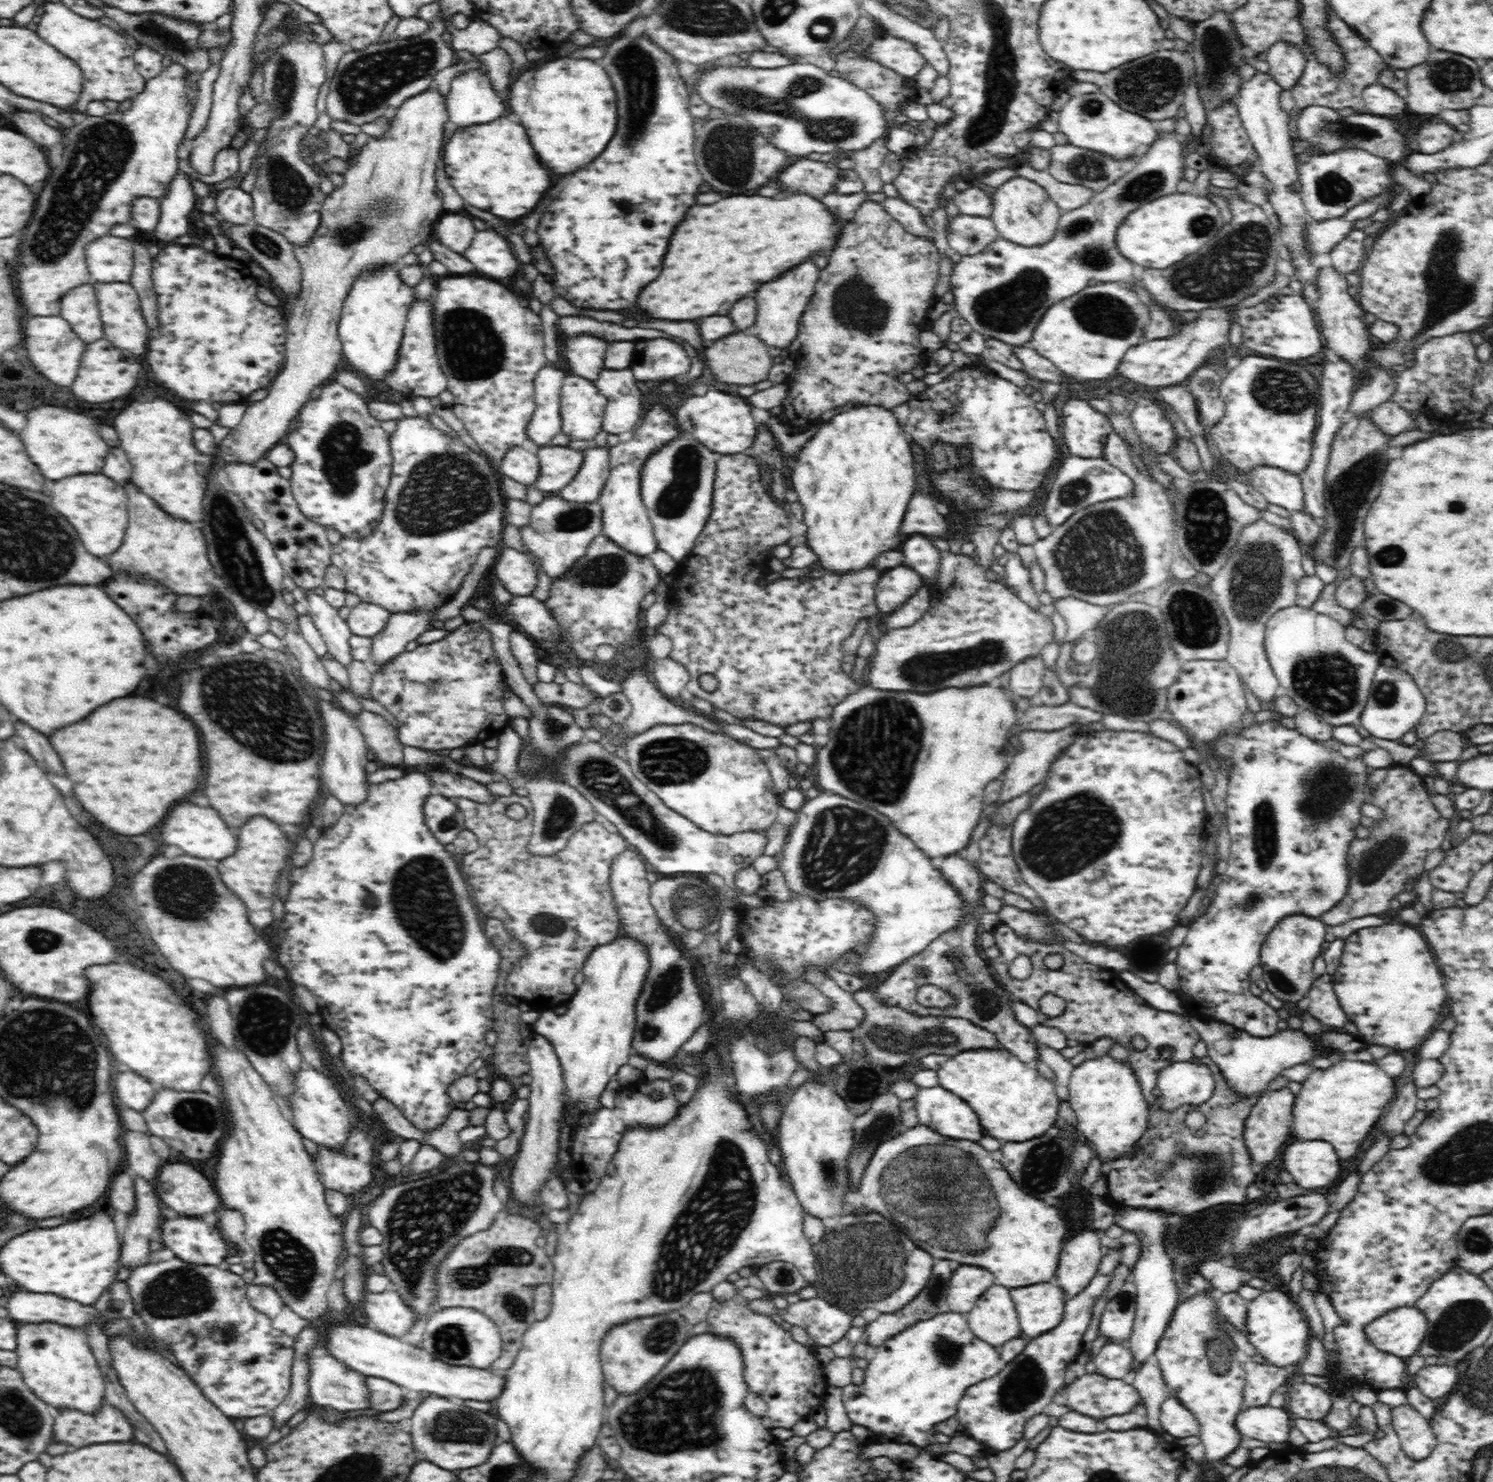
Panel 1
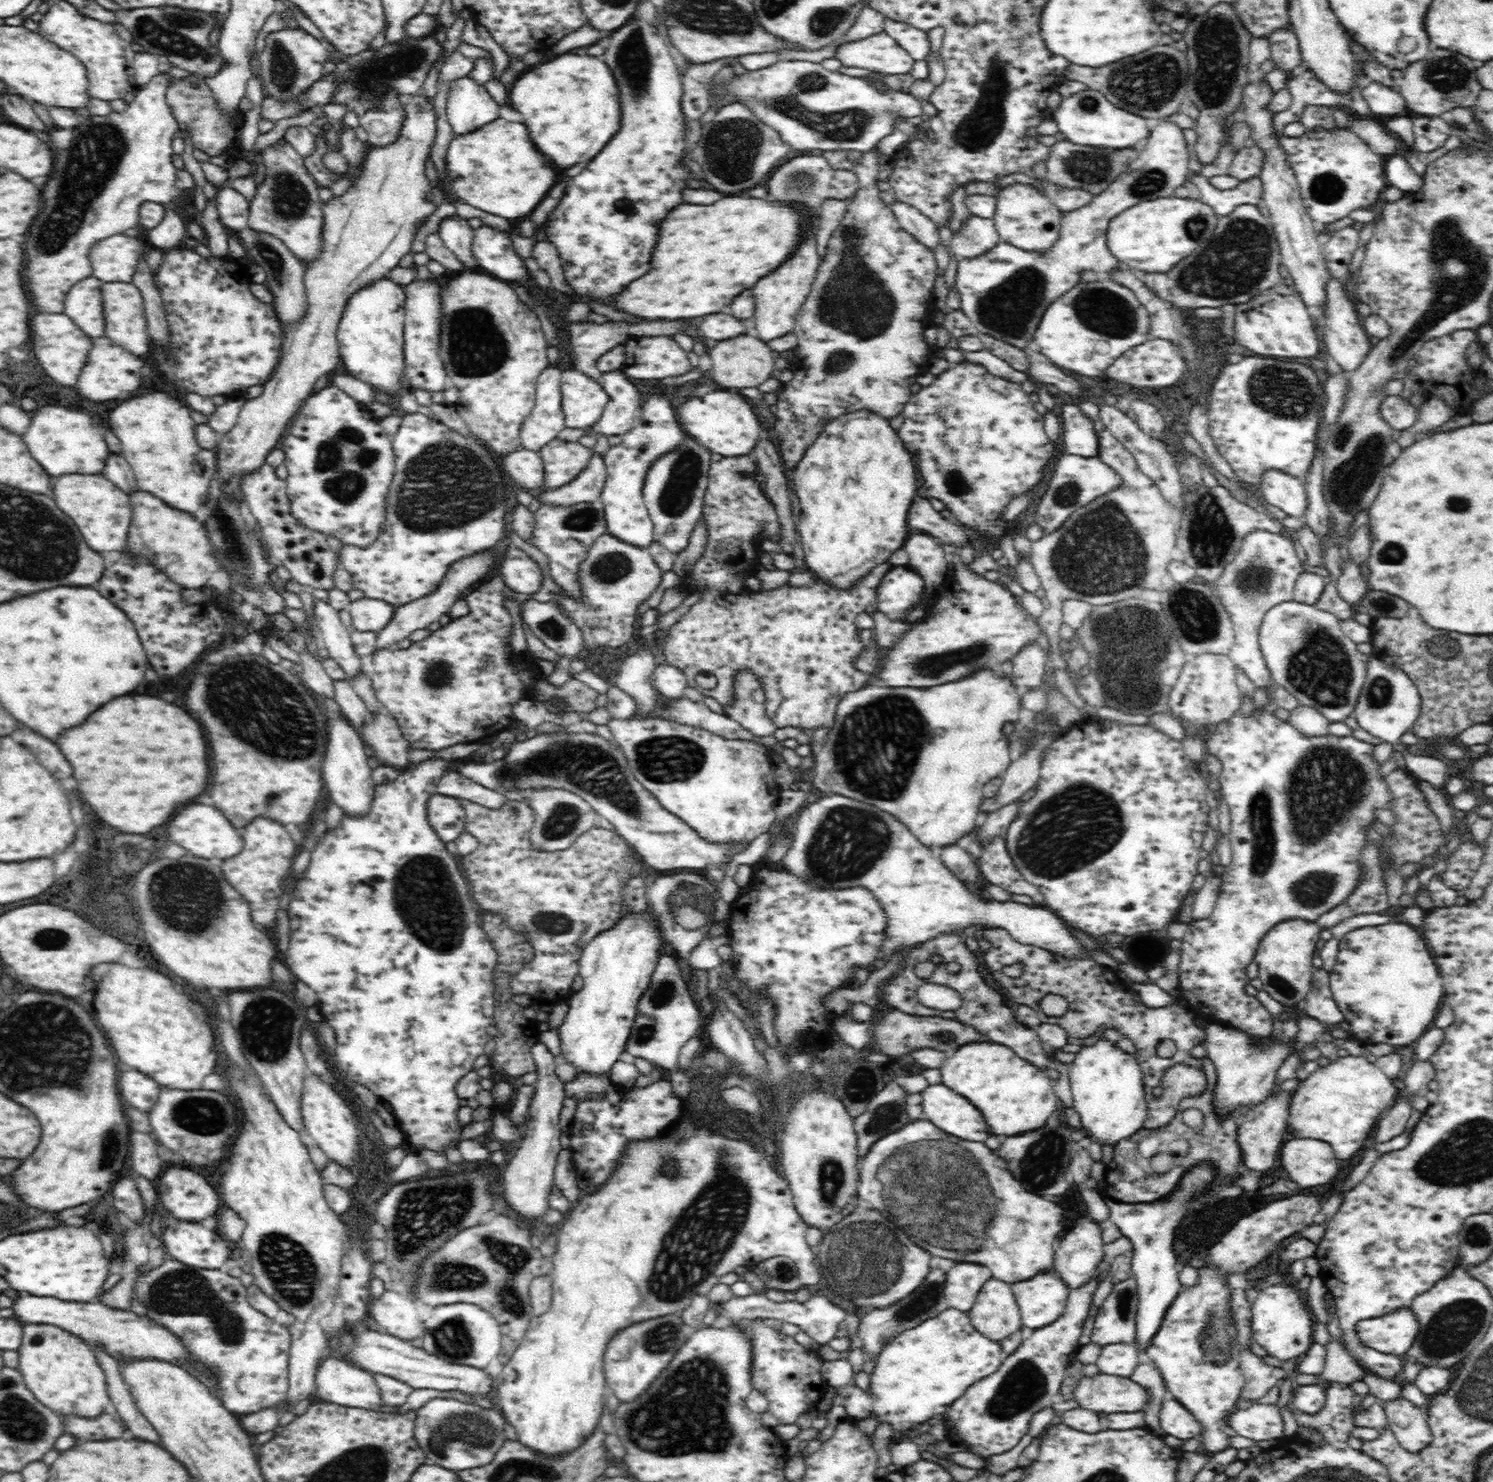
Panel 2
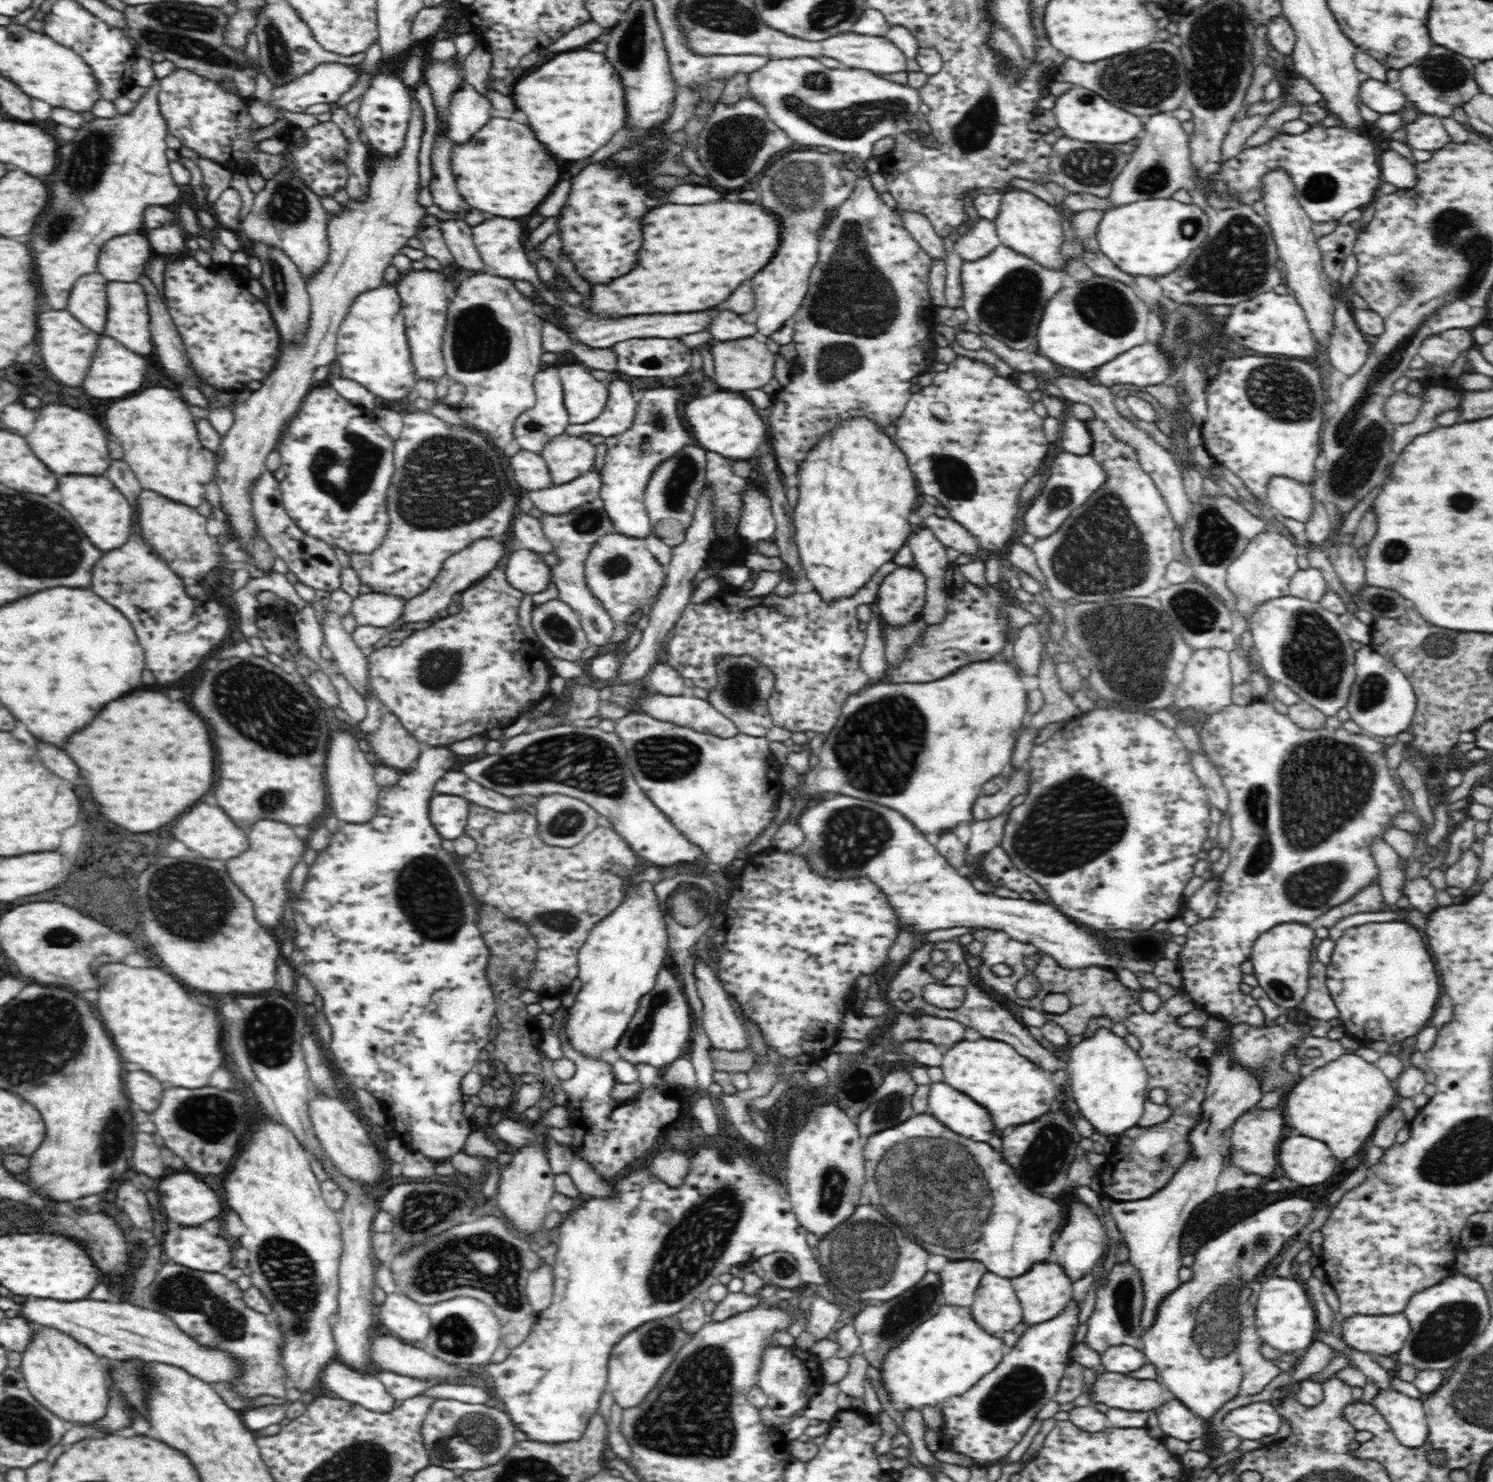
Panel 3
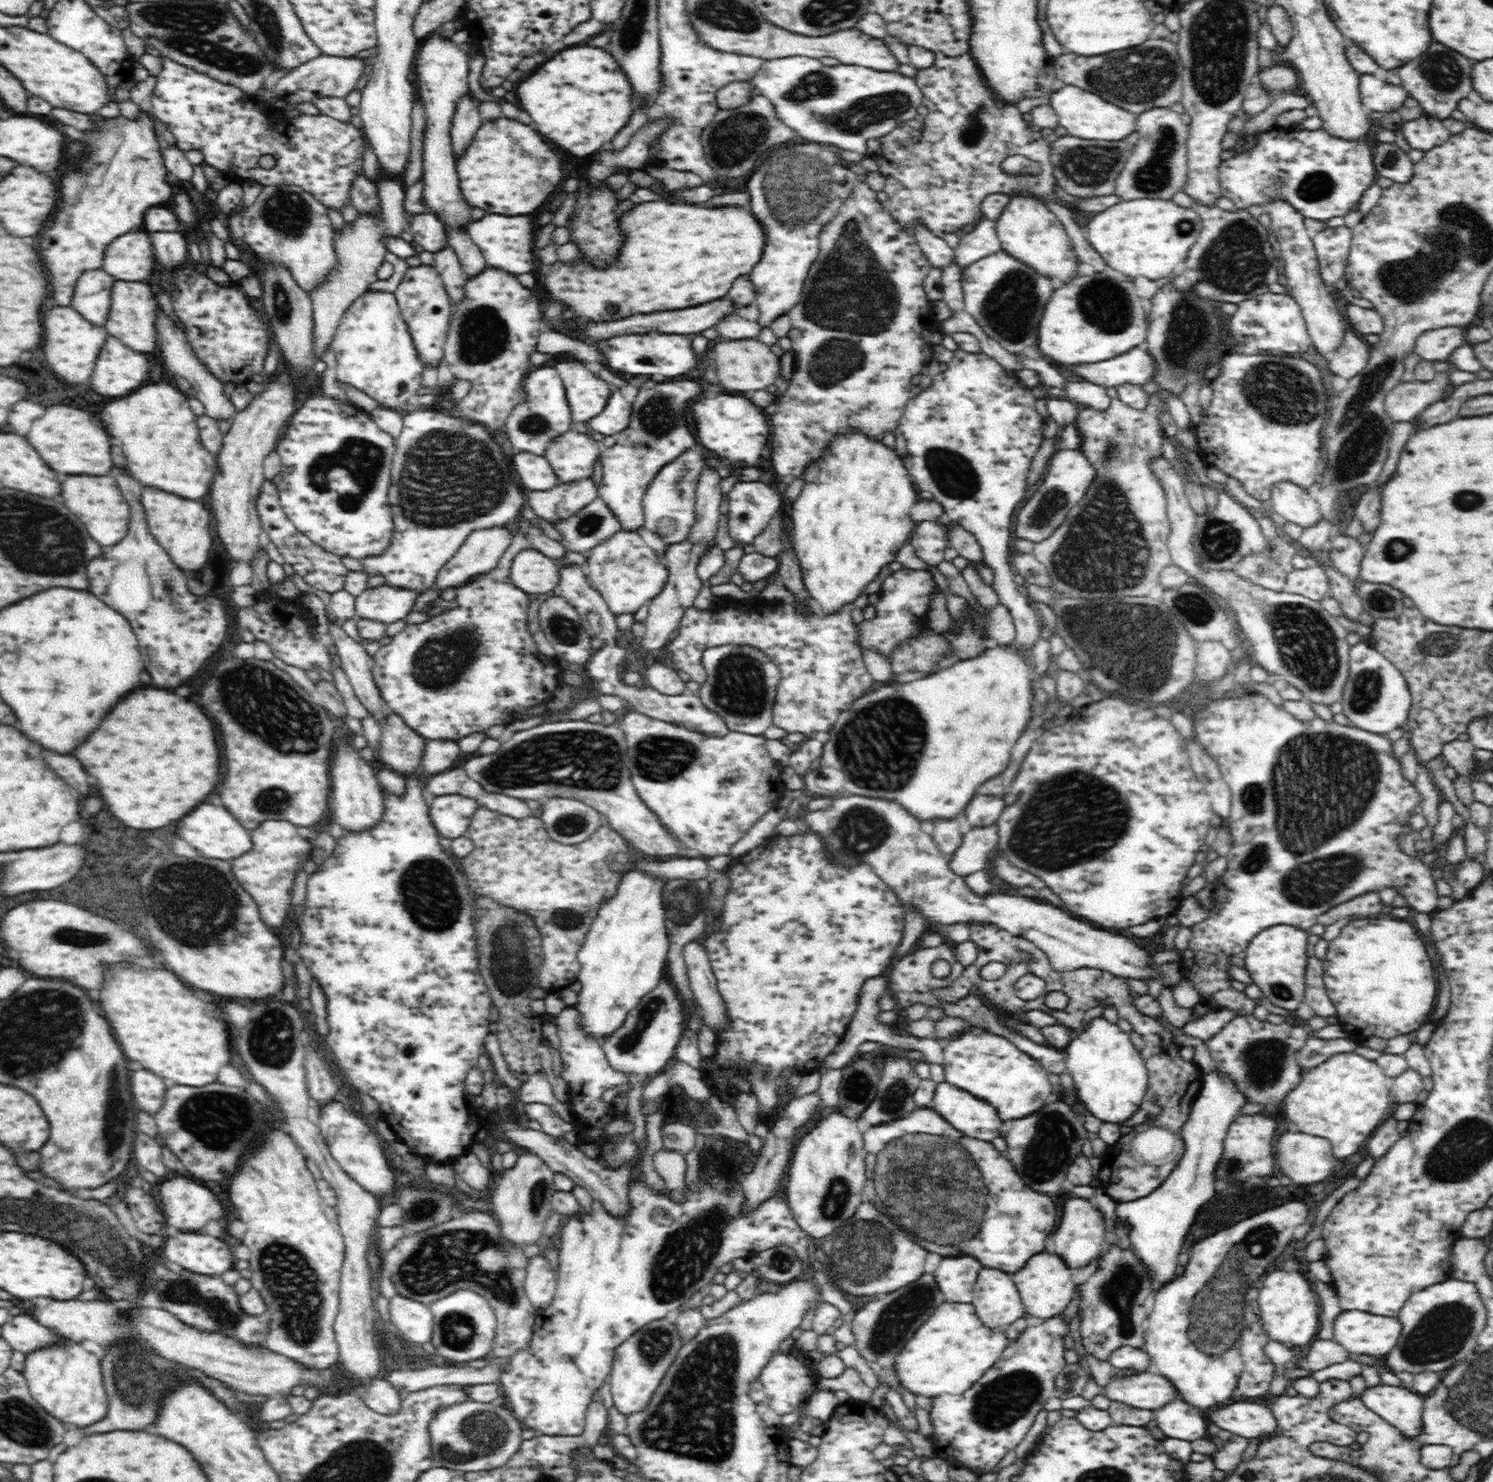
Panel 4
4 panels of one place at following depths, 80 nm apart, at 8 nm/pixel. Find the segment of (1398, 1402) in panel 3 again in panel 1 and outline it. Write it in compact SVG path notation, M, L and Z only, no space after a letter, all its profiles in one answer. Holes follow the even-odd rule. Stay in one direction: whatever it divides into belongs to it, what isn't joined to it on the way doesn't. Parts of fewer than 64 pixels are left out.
M1409 1403L1392 1407L1392 1424L1401 1449L1410 1460L1422 1462L1436 1448L1437 1440L1431 1424Z

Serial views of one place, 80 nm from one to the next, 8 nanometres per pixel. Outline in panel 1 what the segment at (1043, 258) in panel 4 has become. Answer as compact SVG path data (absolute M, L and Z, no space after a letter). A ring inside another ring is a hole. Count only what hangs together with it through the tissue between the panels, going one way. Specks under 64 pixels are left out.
M1010 177L1000 186L990 191L992 210L989 217L996 225L1000 236L1016 244L1034 246L1049 241L1062 213L1058 203L1050 197L1048 191L1028 177Z

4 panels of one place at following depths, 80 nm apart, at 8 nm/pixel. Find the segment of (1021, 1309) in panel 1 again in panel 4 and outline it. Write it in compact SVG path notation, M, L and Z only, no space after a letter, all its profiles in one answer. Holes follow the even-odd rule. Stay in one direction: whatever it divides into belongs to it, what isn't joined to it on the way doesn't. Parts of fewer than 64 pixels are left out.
M1047 1250L1043 1254L1034 1256L1022 1271L1011 1275L1011 1278L1024 1305L1026 1317L1036 1316L1036 1318L1046 1320L1064 1312L1066 1305L1073 1300L1073 1294L1076 1291L1070 1269L1060 1257L1050 1254Z

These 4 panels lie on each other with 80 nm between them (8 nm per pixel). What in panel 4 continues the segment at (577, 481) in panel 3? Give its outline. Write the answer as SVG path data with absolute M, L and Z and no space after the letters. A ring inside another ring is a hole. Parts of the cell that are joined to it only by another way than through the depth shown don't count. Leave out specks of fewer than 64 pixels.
M591 477L575 480L543 491L525 491L524 497L537 517L550 524L572 516L599 497L596 482Z

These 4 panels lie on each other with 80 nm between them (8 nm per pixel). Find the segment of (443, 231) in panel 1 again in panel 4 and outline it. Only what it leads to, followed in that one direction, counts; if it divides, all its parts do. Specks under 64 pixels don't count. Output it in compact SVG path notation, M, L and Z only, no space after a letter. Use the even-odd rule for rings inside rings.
M456 225L445 229L447 246L458 257L461 268L468 277L474 277L486 270L485 258L480 254L480 248L472 240L468 229L463 225Z

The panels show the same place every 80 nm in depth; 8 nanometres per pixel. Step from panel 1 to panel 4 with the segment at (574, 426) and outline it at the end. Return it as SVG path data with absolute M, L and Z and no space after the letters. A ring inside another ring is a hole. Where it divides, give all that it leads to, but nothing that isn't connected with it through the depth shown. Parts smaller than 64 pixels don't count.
M562 362L555 369L562 379L572 422L588 422L604 410L612 386L590 372L583 362Z

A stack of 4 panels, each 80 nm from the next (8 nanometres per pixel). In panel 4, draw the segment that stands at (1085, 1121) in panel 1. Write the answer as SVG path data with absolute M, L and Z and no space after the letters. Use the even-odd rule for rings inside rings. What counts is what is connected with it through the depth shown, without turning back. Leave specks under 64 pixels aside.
M1097 1017L1092 1020L1092 1024L1088 1024L1084 1032L1074 1036L1063 1051L1066 1072L1074 1080L1075 1104L1082 1104L1083 1108L1102 1124L1116 1124L1121 1127L1134 1118L1136 1112L1140 1110L1140 1104L1147 1098L1149 1076L1141 1051L1131 1043L1128 1033L1122 1031L1116 1023Z

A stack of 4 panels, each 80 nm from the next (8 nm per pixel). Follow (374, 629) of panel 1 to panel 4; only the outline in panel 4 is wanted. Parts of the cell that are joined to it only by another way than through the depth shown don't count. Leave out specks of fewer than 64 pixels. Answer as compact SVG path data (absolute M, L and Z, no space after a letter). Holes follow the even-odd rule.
M378 586L367 588L355 597L355 616L359 620L373 620L380 624L394 624L408 616L415 592Z

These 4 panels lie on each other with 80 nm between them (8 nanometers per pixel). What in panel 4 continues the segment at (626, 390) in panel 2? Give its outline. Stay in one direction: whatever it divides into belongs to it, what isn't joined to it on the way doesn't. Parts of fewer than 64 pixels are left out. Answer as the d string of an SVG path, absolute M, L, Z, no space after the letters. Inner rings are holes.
M616 386L611 390L612 394L604 410L598 417L592 417L592 420L588 421L589 433L600 432L604 436L612 436L628 428L632 418L632 404L622 394L622 388Z

